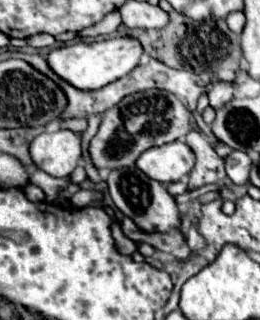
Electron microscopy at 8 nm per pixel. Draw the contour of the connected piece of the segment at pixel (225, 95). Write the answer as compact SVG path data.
M224 81L214 83L214 87L208 91L208 105L212 109L218 109L232 99L232 93L234 93L234 87L230 83L224 83Z

